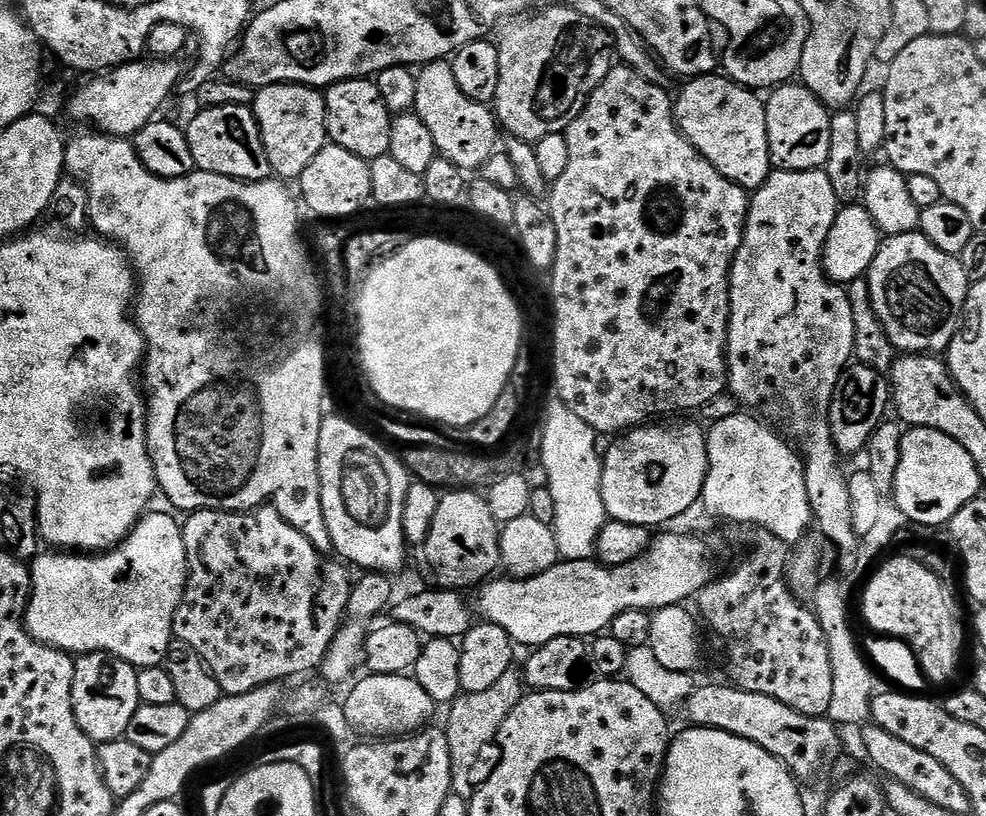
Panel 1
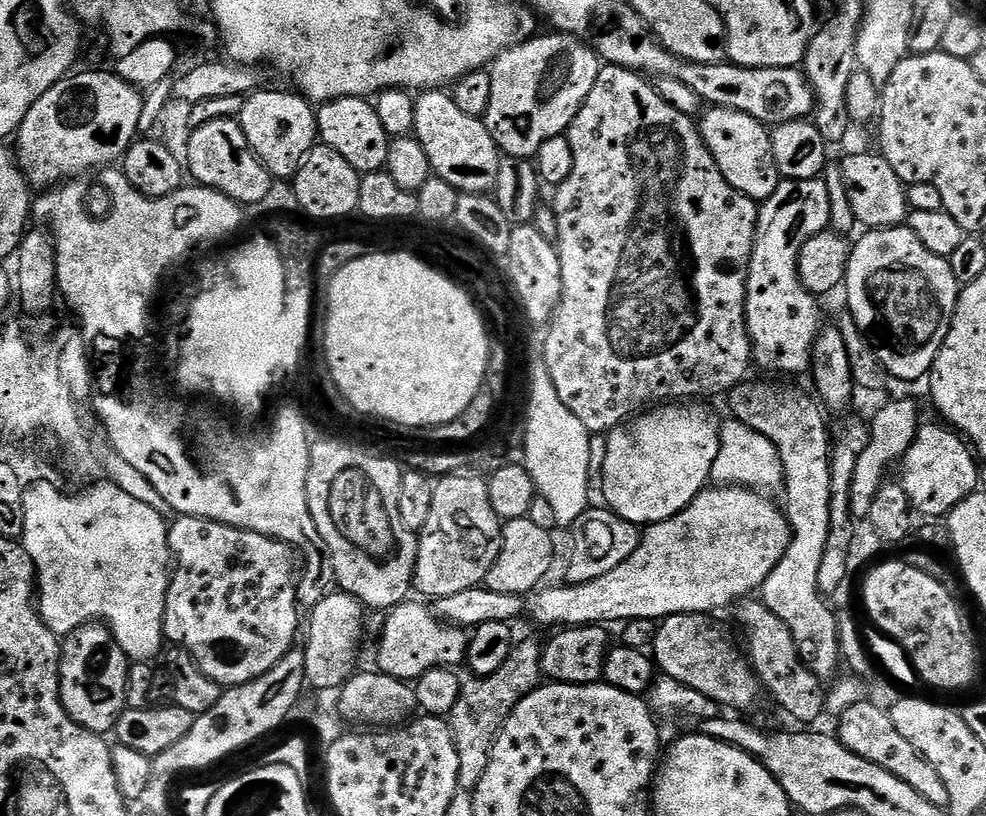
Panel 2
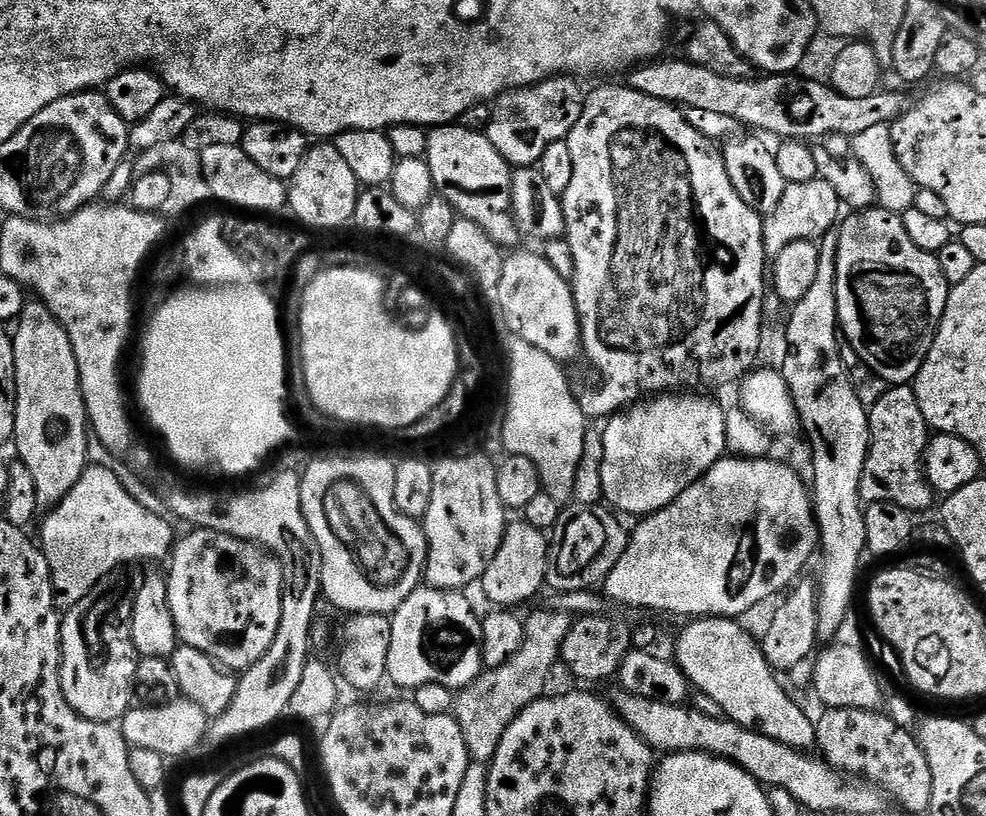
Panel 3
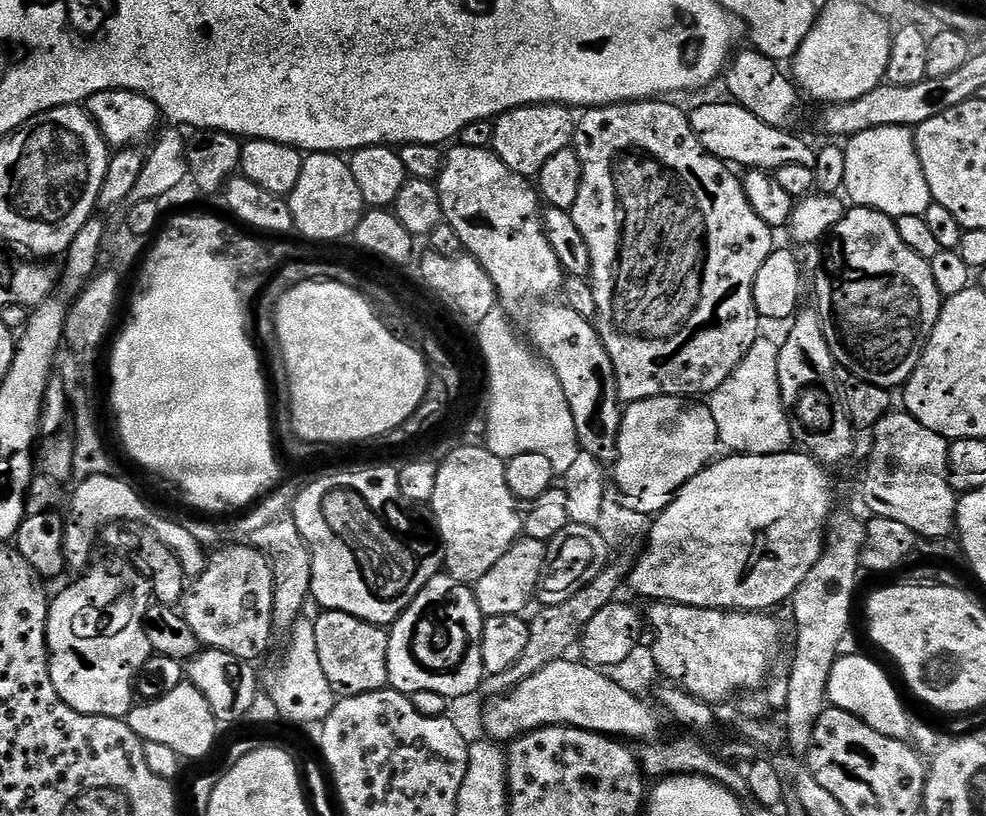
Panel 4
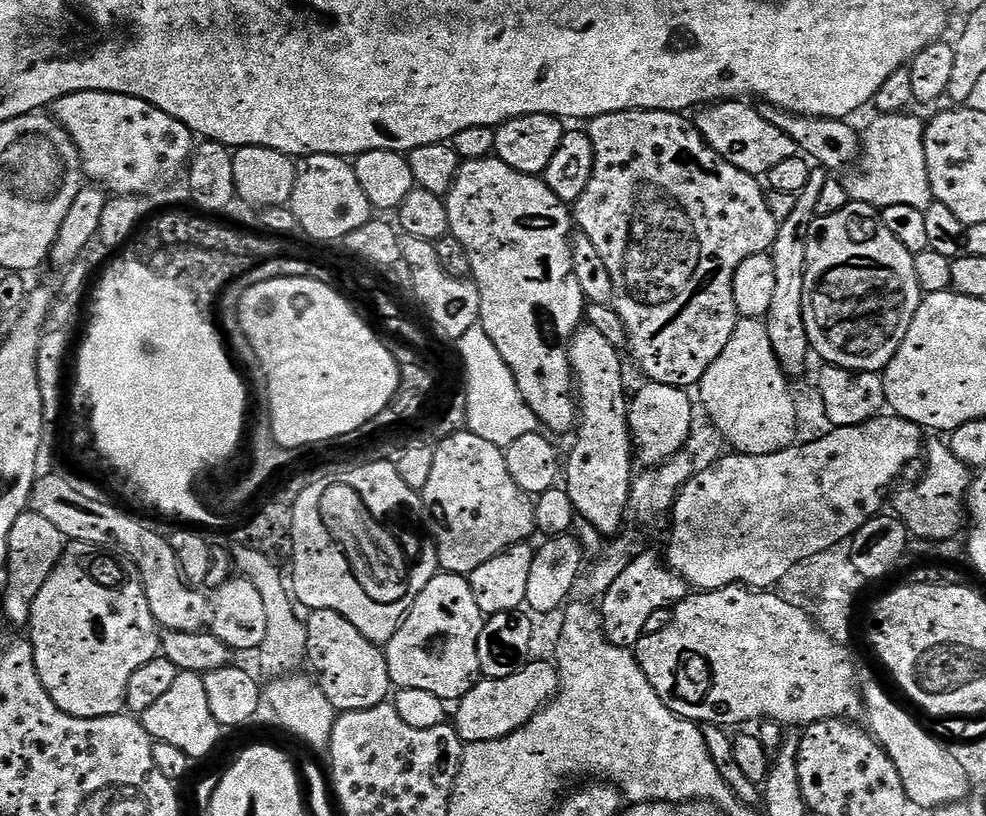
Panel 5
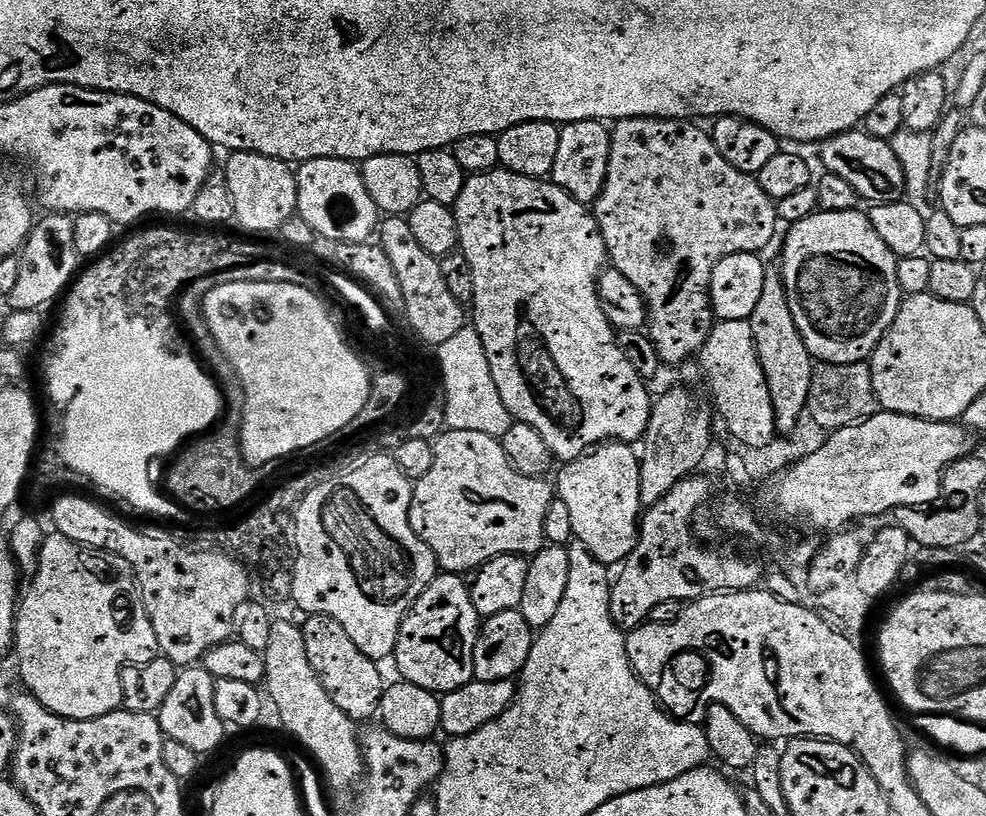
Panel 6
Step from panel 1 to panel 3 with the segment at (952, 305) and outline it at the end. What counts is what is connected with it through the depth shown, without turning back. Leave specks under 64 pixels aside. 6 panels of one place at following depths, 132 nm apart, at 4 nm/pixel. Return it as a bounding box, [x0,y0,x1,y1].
[836,206,950,386]

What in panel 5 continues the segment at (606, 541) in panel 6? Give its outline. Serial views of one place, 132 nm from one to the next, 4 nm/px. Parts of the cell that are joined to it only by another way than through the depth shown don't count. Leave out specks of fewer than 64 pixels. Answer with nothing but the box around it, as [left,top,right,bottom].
[566,326,634,538]

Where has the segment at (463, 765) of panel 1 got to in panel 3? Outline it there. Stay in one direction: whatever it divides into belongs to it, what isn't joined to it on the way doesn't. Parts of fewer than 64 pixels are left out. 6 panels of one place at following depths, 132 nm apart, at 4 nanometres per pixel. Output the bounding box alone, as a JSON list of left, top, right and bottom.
[454,610,573,764]

